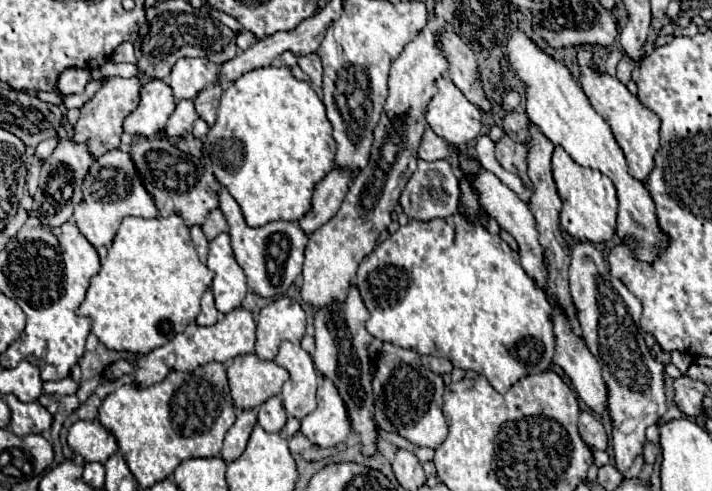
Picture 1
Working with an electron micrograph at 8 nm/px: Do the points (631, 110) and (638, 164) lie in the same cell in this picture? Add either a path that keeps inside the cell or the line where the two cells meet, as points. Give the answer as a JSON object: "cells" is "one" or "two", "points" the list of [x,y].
{"cells":"one","points":[[645,160]]}

